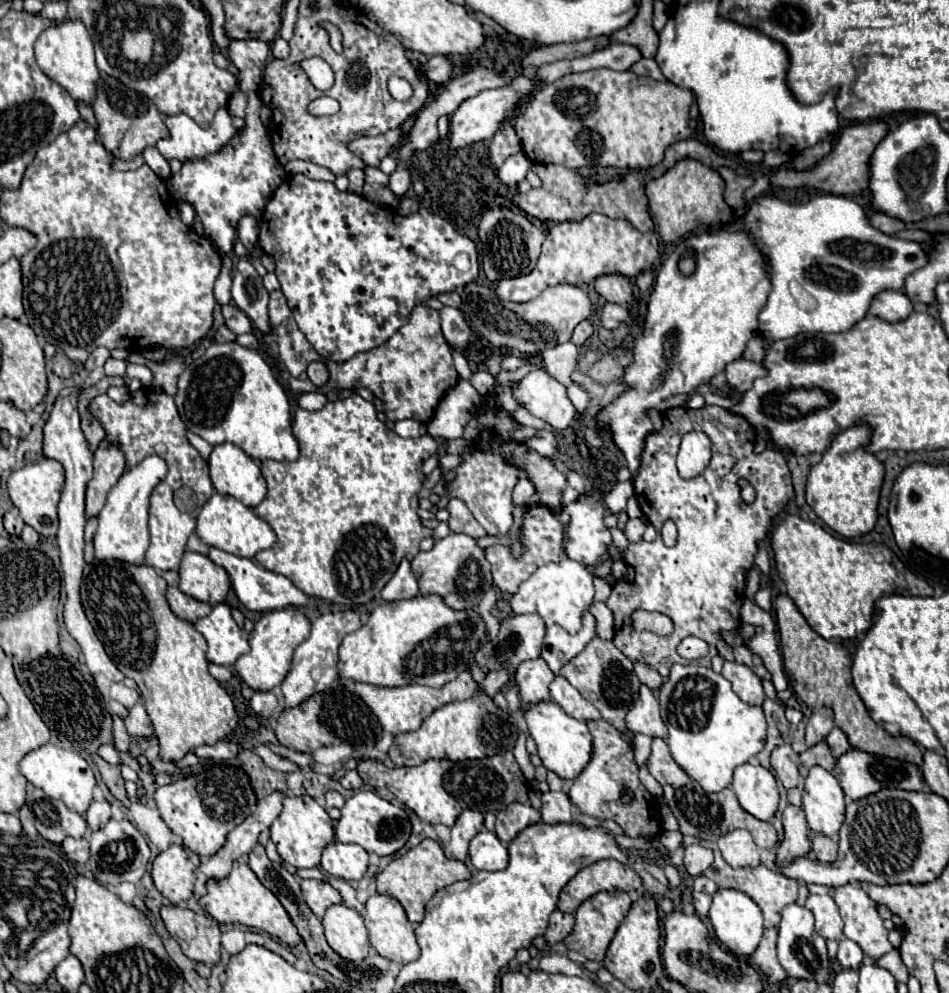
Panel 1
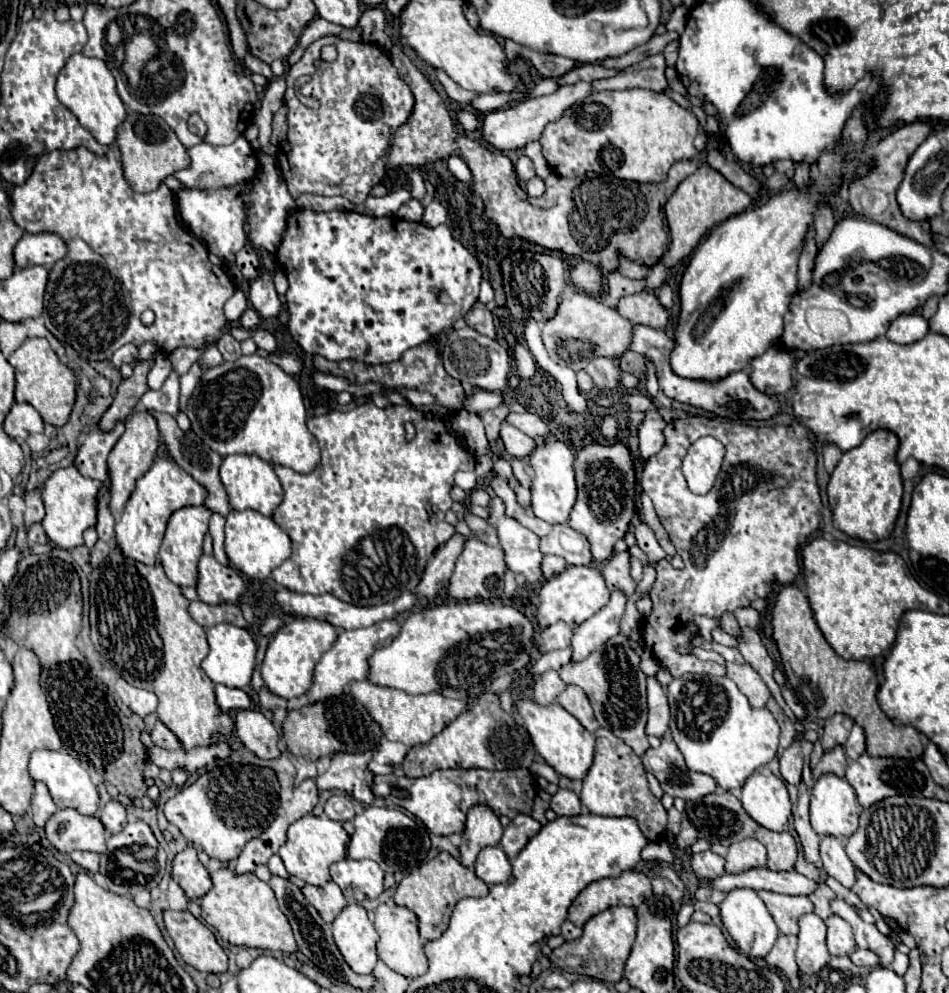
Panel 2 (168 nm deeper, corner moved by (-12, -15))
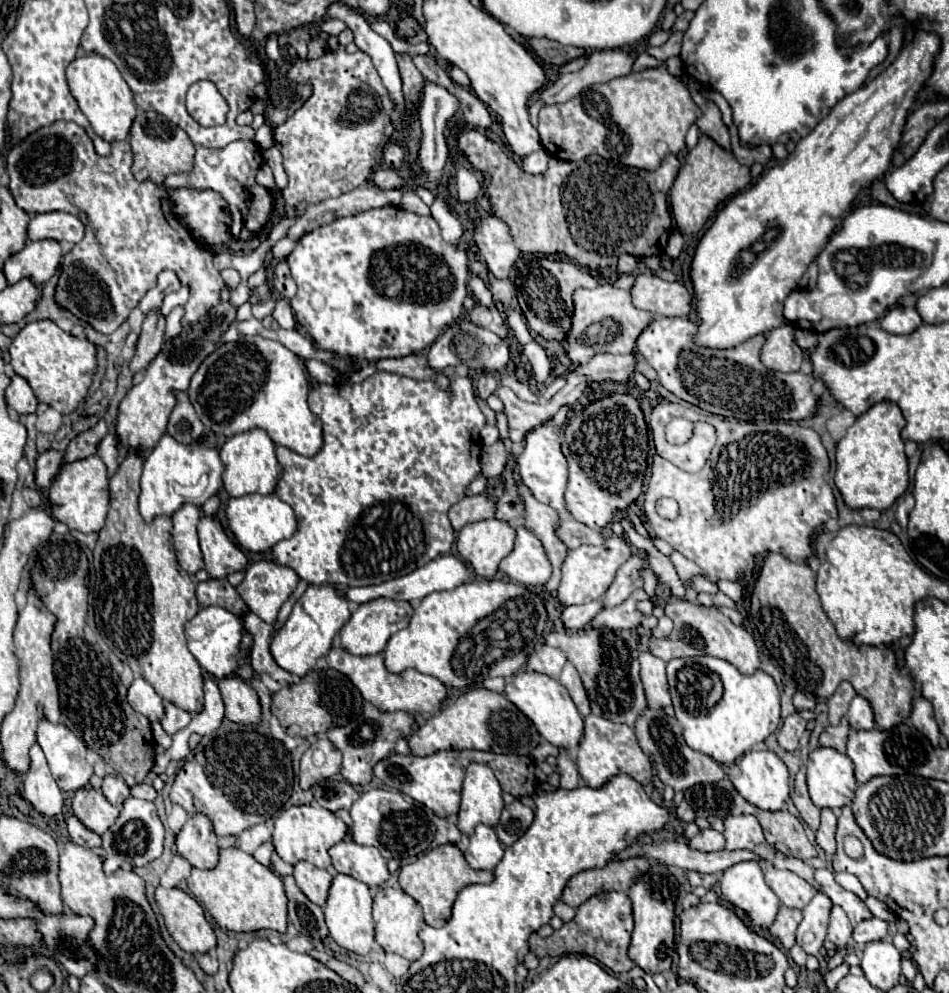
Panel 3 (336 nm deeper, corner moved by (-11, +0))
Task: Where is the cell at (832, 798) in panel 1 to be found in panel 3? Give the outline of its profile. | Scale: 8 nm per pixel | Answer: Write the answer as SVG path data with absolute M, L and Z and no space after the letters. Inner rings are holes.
M818 747L808 759L808 791L810 799L820 809L840 811L850 805L858 789L852 761L828 747Z

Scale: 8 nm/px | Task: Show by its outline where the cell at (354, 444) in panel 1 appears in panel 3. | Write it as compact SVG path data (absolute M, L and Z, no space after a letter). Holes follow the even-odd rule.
M446 367L442 371L452 379L452 395L446 391L438 389L432 381L414 381L402 375L394 373L384 373L378 371L372 377L368 377L362 383L334 383L334 385L320 385L318 389L310 389L308 395L308 405L314 415L320 415L322 425L324 425L324 445L314 457L302 457L286 447L276 447L276 457L278 463L282 465L282 477L276 485L276 495L286 501L298 519L298 529L296 533L274 545L272 555L274 561L290 567L296 571L300 579L304 579L308 585L346 585L346 587L364 587L364 585L380 585L382 581L390 581L394 577L402 577L406 573L412 573L414 569L426 565L438 555L444 555L452 549L452 543L456 539L456 533L448 521L448 509L458 503L464 497L464 489L470 481L474 481L480 473L480 429L486 425L486 417L482 415L476 399L474 399L474 389L468 377L456 377L452 367Z

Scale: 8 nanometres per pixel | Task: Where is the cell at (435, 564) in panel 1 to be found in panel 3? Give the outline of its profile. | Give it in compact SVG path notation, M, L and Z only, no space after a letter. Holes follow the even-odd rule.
M498 519L468 523L456 537L456 549L474 575L492 579L498 563L514 547L514 529Z

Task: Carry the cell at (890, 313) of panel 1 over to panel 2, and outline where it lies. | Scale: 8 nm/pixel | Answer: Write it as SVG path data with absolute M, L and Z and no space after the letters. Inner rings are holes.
M903 314L891 322L885 336L895 344L913 344L921 340L927 332L927 320L923 320L919 314Z

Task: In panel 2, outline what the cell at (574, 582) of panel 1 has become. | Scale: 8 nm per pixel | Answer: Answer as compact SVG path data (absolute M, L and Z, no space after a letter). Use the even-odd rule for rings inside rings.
M593 564L589 566L569 566L565 572L561 572L559 576L555 576L553 580L547 580L541 590L539 590L539 610L537 610L537 618L541 626L551 626L559 620L567 622L567 624L575 624L579 626L581 622L585 622L587 618L591 618L597 610L601 610L607 600L609 600L609 588L605 584L605 578L601 574L599 568L595 568Z

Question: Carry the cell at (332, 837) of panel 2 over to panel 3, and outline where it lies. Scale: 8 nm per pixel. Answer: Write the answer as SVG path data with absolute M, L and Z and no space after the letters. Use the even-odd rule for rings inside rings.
M300 805L300 807L290 807L280 813L280 817L274 823L274 837L272 843L276 847L276 853L288 861L288 863L298 863L298 861L308 861L316 867L330 869L330 855L328 849L342 841L348 833L348 825L338 819L332 811L316 805Z

